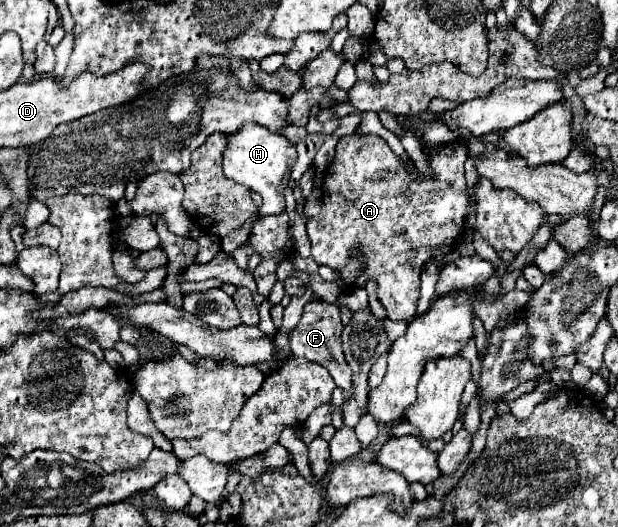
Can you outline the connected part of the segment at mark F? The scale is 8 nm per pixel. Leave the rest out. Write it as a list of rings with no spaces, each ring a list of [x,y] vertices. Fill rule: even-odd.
[[[310,301],[304,305],[300,323],[290,331],[290,349],[296,357],[304,357],[308,361],[324,365],[334,383],[344,389],[344,397],[350,397],[350,367],[342,355],[340,347],[340,333],[342,333],[342,323],[340,323],[340,309],[338,305],[328,305],[324,301]]]

